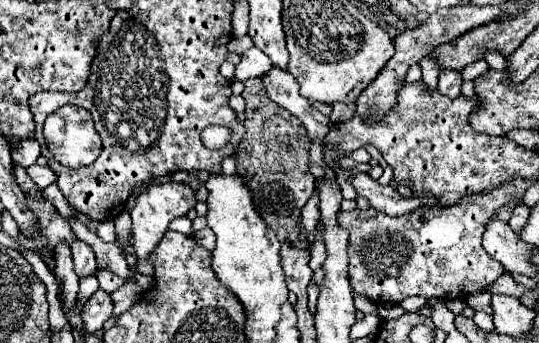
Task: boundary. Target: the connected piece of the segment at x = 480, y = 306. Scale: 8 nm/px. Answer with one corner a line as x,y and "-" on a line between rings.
475,291
467,299
467,305
475,311
485,311
491,313
491,293
489,291

